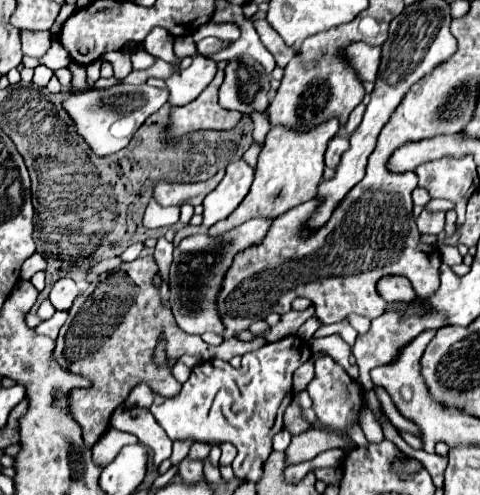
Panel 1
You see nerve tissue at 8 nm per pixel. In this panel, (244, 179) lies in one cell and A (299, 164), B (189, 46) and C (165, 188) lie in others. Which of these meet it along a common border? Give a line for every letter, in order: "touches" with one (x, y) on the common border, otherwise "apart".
A: touches (236, 206)
B: apart
C: touches (214, 188)

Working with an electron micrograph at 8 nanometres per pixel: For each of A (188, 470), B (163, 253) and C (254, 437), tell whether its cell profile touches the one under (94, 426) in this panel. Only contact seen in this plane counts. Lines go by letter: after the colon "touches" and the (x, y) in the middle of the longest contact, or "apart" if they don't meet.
A: apart
B: touches (156, 264)
C: touches (153, 390)

